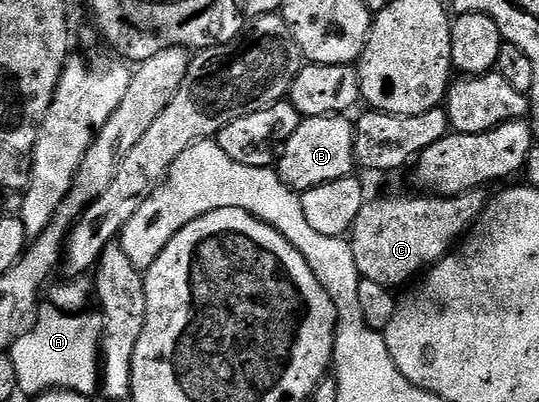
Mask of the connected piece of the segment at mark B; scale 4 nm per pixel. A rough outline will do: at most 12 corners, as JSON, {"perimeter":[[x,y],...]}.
{"perimeter":[[303,118],[277,172],[302,192],[356,169],[355,122]]}

